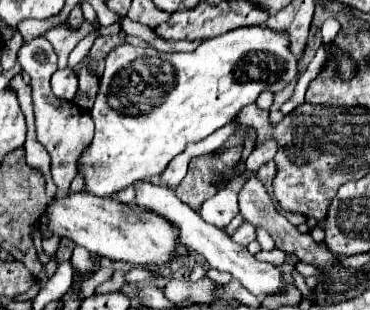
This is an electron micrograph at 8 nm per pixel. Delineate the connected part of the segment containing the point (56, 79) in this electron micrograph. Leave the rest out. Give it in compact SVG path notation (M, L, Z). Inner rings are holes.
M58 69L52 75L52 91L60 99L72 101L78 91L78 75L74 69Z

